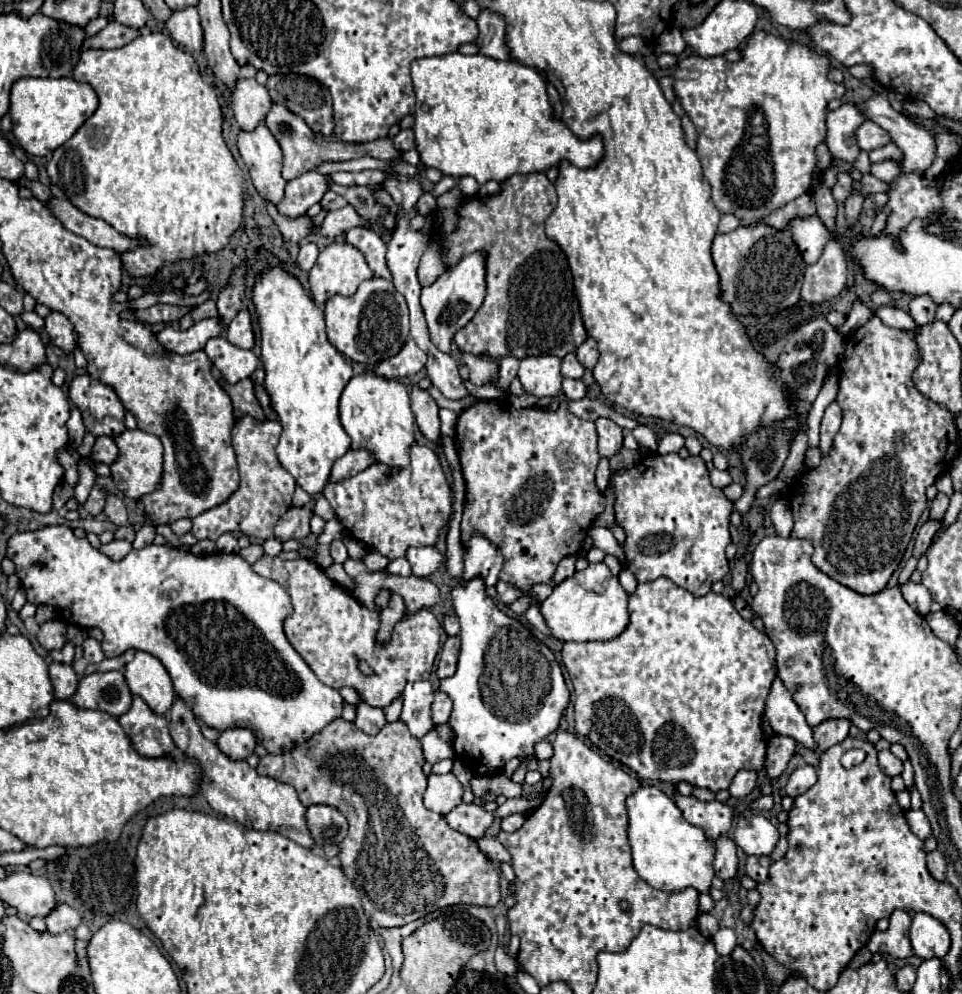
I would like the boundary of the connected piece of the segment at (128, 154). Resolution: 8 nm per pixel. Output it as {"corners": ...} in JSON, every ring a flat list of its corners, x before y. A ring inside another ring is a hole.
{"corners":[[155,32,155,34,139,36,133,42,129,42,127,46,123,46,123,48,115,48,115,50,89,48,89,50,83,50,81,58,79,58,79,62,77,62,77,66,73,70,73,78,77,82,87,82,87,84,91,84,95,88,95,92,99,96,99,108,95,110,95,114,91,118,85,120,85,124,65,144,61,144,53,152,51,160,47,162,47,174,49,174,49,178,51,178,51,182,55,186,61,186,65,196,69,196,69,202,73,206,77,206,79,210,87,212,89,216,95,216,95,218,101,218,101,220,109,222,121,234,127,234,127,236,133,236,133,238,137,238,137,236,147,238,145,248,137,248,137,250,121,254,121,262,123,262,125,270,129,274,133,274,133,276,153,276,167,262,177,262,177,260,183,260,183,258,201,256,205,252,223,250,225,244,229,242,229,236,243,222,243,188,241,188,243,178,241,178,241,170,239,170,233,154,229,152,229,148,227,148,227,144,225,144,225,140,221,136,221,132,223,132,223,112,221,112,215,88,203,82,193,56,189,52,185,52,183,48,177,48,167,34]]}

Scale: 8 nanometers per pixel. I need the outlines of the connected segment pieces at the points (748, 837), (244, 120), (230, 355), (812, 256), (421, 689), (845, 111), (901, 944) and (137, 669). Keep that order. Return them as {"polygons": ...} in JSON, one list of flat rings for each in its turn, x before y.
{"polygons":[[[755,814,737,822,733,840,747,856,769,856,779,840,779,832,763,814]],[[255,78,237,80,237,86,231,94,233,112,243,130,255,130,255,126,265,122,267,110,271,110,271,98,267,88,257,84]],[[225,336,211,338,203,350,209,356,209,360,221,370,221,374,229,384,249,378,261,364,251,350,243,350,231,344]],[[819,214,805,216,805,218,793,218,787,224,787,230,791,232,791,238,795,238,795,244,799,246,799,252,803,254,805,264,815,264,821,258,827,242,831,240,843,242,839,234,829,232,829,228,823,224]],[[429,680,407,682,403,690,401,720,409,726,415,738,423,738,433,728,431,702,433,702,433,688]],[[849,102,827,114,827,146,833,158,853,164,859,156,855,130,865,122,865,114,857,104]],[[895,910,889,916,889,928,885,932,873,932,867,948,875,954,891,954,893,958,909,958,913,954,909,942,909,926,911,914,905,910]],[[141,650,135,652,133,660,125,664,123,674,133,696,141,696,157,714,169,712,175,700,175,690,171,676,155,656]]]}

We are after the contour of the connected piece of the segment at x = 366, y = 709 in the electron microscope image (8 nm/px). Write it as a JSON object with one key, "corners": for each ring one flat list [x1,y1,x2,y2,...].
{"corners":[[359,700,359,704,355,706,355,712,357,712,355,726,359,730,363,730,365,734,371,734,373,736,373,734,381,732,381,728,387,724,383,710,381,708,373,708,373,706,369,706,363,700]]}

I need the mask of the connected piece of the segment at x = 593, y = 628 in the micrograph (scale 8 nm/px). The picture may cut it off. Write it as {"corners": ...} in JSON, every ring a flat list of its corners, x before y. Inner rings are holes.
{"corners":[[603,562,589,564,585,570,579,570,557,584,553,592,541,602,541,614,551,634,561,642,611,640,619,636,629,624,627,594]]}

